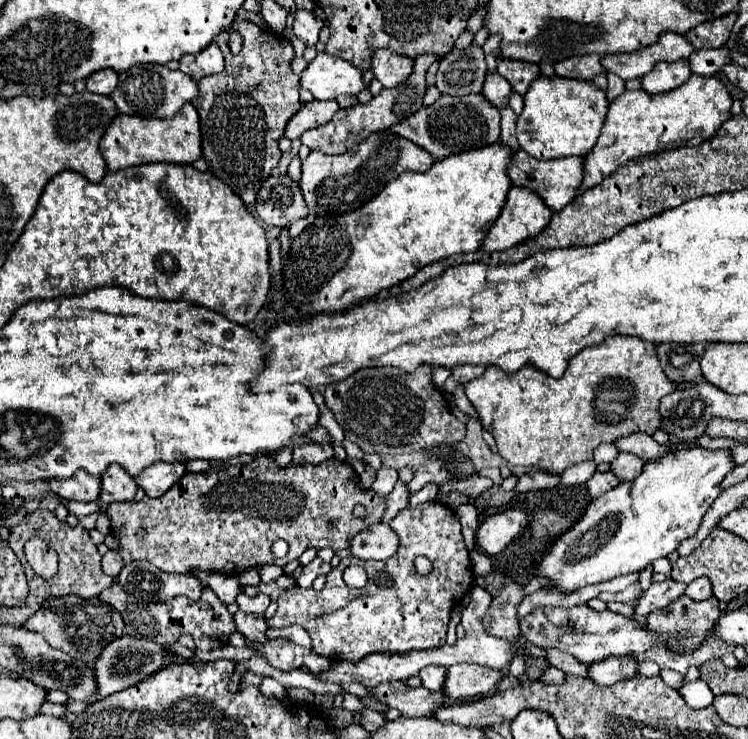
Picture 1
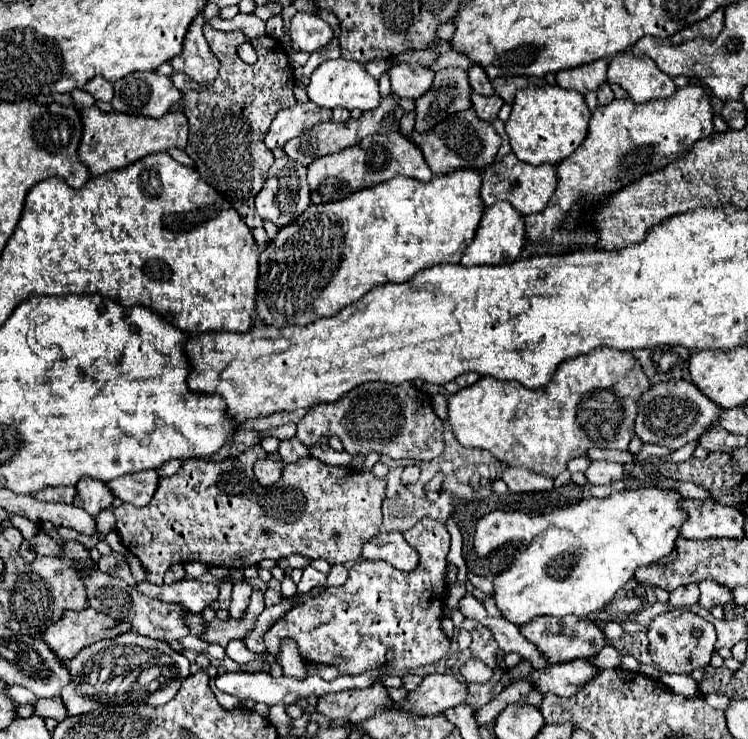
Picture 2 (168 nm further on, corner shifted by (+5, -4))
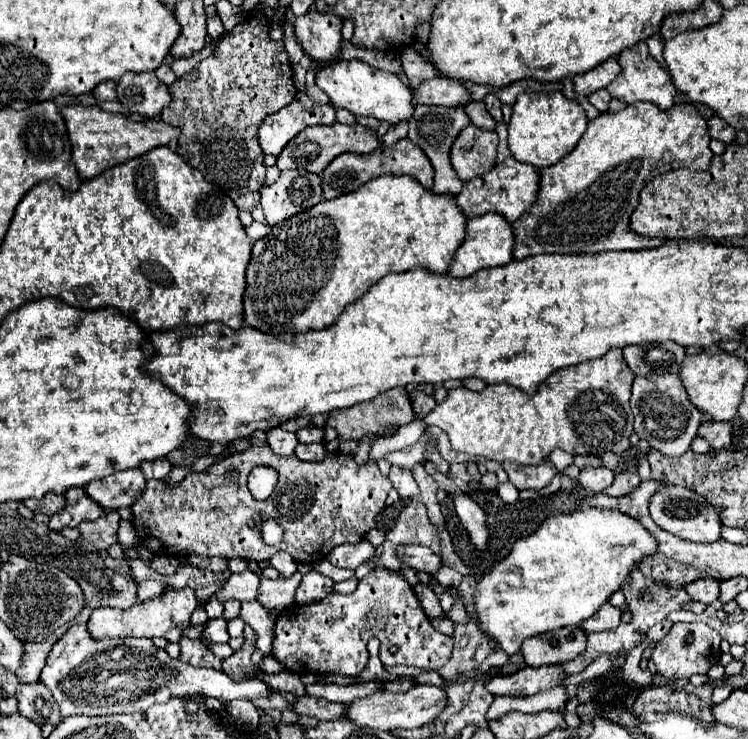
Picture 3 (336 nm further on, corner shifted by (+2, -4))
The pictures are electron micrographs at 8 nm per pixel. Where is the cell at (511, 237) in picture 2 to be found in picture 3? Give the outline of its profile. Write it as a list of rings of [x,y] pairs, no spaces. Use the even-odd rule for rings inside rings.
[[[487,213],[483,217],[473,217],[473,219],[467,221],[465,239],[463,239],[461,247],[455,253],[447,275],[467,277],[467,275],[475,273],[479,269],[507,265],[511,259],[513,259],[513,231],[511,231],[509,223],[497,213]]]

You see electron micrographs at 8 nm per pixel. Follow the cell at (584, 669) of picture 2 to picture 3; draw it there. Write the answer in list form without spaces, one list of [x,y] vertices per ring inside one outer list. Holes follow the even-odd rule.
[[[523,667],[513,675],[497,675],[485,681],[485,689],[491,695],[511,695],[511,697],[527,697],[535,695],[543,689],[551,689],[561,685],[565,673],[559,667]]]

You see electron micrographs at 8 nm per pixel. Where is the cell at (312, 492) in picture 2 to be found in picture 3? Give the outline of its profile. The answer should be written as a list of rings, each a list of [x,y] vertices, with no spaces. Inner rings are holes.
[[[251,447],[243,453],[225,457],[219,463],[213,463],[207,471],[187,475],[179,487],[169,487],[163,481],[147,481],[147,489],[143,497],[131,505],[133,511],[133,525],[137,529],[139,541],[149,547],[157,555],[171,555],[171,557],[191,557],[193,553],[201,557],[243,557],[253,561],[269,561],[277,551],[289,553],[297,563],[319,563],[325,555],[331,553],[337,545],[343,543],[359,543],[367,531],[377,525],[377,515],[385,507],[385,499],[391,491],[391,481],[385,477],[375,461],[367,461],[357,465],[353,455],[335,451],[327,453],[321,461],[301,461],[295,455],[279,457],[271,449],[265,447]],[[253,467],[271,467],[279,475],[279,483],[271,497],[265,501],[257,501],[251,497],[247,489],[247,477]],[[265,519],[275,519],[283,525],[283,541],[275,547],[269,547],[261,539],[261,523]]]

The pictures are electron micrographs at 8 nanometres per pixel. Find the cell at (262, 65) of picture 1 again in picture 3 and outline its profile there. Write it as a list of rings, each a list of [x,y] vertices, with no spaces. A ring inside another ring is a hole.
[[[249,13],[239,25],[225,33],[219,43],[215,43],[213,53],[207,59],[197,63],[191,73],[179,77],[169,89],[173,97],[171,107],[163,109],[161,119],[181,129],[177,153],[193,169],[199,169],[209,183],[221,187],[239,209],[253,211],[253,207],[259,203],[259,191],[265,183],[263,151],[257,143],[259,125],[267,115],[287,107],[297,93],[293,87],[293,71],[283,41],[271,41],[269,23],[263,23],[253,13]]]

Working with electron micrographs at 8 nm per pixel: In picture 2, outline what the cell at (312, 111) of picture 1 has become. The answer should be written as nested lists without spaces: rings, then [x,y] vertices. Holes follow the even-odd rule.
[[[296,103],[294,107],[290,109],[284,109],[276,115],[276,119],[272,121],[268,133],[266,133],[266,139],[264,143],[270,147],[270,149],[276,149],[276,147],[284,147],[286,141],[290,141],[292,137],[298,137],[300,133],[304,133],[306,129],[318,125],[318,123],[324,123],[324,121],[330,121],[332,117],[332,111],[330,109],[324,109],[324,107],[318,107],[314,103]]]

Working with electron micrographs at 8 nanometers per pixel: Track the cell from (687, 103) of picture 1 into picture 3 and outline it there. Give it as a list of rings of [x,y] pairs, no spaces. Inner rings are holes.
[[[633,103],[633,105],[627,105],[625,109],[621,109],[619,113],[603,113],[599,115],[597,119],[589,121],[589,127],[585,131],[585,135],[579,139],[577,147],[567,155],[563,157],[559,163],[547,167],[547,169],[541,169],[539,171],[539,191],[537,191],[537,199],[535,203],[531,205],[531,209],[527,209],[511,227],[513,227],[513,235],[515,235],[515,245],[513,245],[513,259],[523,259],[523,257],[529,257],[529,255],[541,255],[541,253],[601,253],[601,251],[625,251],[625,249],[653,249],[653,247],[659,247],[663,245],[665,241],[659,241],[659,239],[651,239],[651,237],[641,237],[641,235],[635,235],[629,227],[631,223],[631,213],[635,211],[637,207],[637,201],[639,201],[639,193],[641,189],[657,175],[663,175],[663,173],[669,173],[669,171],[675,171],[675,169],[691,169],[691,171],[705,171],[709,165],[711,165],[711,159],[713,159],[713,153],[709,149],[709,137],[707,137],[707,123],[705,119],[699,117],[697,109],[691,105],[691,103],[681,103],[681,105],[673,105],[671,109],[667,111],[661,111],[657,109],[653,103]]]

